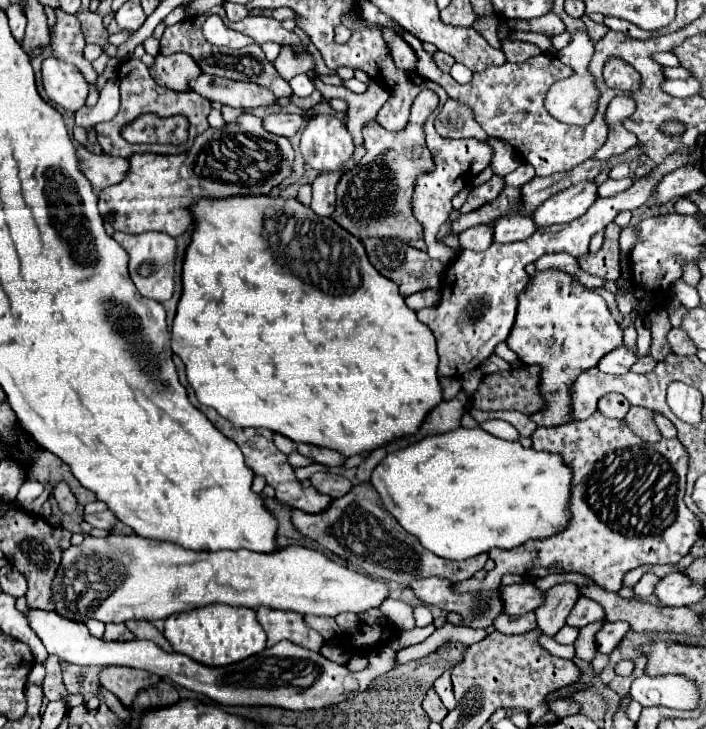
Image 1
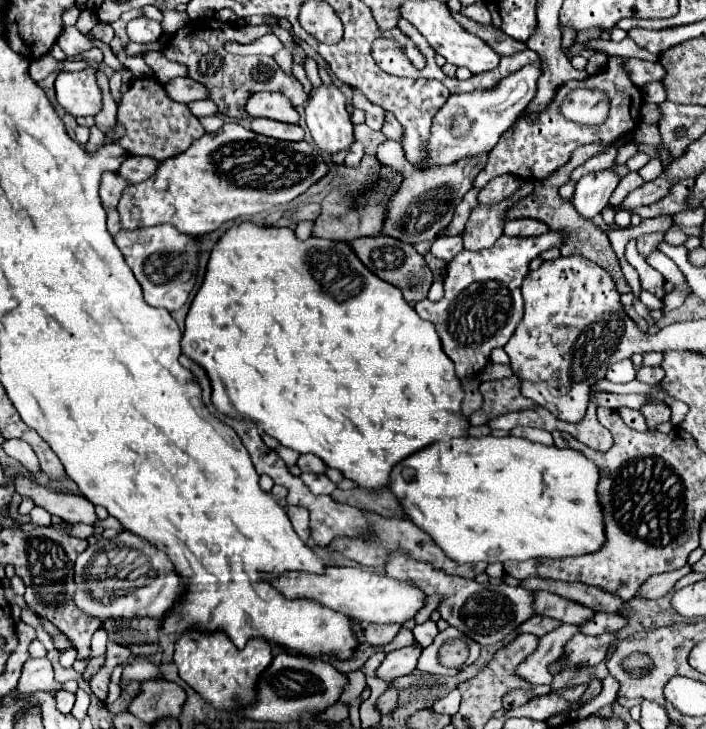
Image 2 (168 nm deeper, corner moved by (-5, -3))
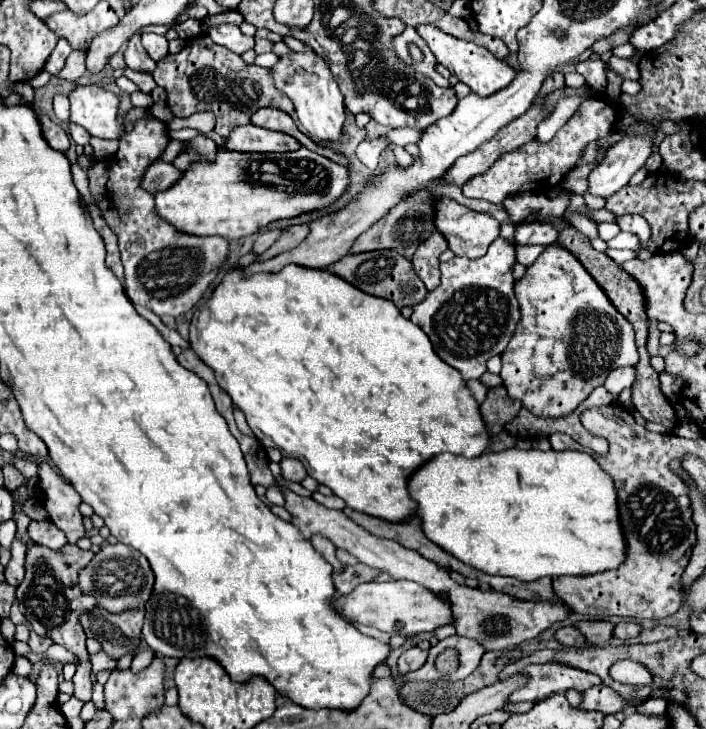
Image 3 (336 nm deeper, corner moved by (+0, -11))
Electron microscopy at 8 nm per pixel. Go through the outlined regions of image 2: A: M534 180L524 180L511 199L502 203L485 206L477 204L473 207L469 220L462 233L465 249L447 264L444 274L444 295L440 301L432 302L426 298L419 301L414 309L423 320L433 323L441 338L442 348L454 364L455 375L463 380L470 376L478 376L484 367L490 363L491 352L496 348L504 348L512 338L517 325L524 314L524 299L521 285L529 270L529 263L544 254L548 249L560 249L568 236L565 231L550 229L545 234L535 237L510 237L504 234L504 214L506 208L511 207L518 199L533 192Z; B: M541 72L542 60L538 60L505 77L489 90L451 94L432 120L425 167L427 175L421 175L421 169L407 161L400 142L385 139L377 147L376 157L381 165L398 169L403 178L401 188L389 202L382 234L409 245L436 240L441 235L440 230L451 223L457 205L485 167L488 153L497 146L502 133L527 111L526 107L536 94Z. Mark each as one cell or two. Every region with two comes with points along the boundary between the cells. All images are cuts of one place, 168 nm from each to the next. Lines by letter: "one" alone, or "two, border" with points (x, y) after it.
A: two, border (504, 234), (487, 248), (477, 250), (465, 249)
B: two, border (487, 155), (475, 155), (456, 160), (450, 164), (427, 167)

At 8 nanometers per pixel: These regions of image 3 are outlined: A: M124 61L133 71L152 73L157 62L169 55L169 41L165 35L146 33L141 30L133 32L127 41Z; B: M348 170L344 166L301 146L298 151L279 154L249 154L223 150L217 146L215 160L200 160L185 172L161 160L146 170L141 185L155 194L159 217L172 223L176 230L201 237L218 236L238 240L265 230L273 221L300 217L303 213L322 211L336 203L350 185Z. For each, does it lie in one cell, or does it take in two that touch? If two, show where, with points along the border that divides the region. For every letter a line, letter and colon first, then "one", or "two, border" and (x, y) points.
A: two, border (142, 32), (140, 35), (141, 45), (145, 52), (156, 62)
B: two, border (183, 172), (174, 184), (165, 190), (154, 193)

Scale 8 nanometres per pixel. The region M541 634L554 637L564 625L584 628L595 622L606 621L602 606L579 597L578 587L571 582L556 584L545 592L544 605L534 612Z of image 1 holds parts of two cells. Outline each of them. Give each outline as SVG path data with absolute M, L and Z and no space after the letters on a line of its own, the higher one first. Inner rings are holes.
M571 582L556 584L545 592L544 605L534 612L542 635L554 637L561 631L578 597L578 587Z
M578 597L578 601L570 615L567 616L566 625L574 628L584 628L595 622L606 621L606 615L602 606L590 600L590 598Z

